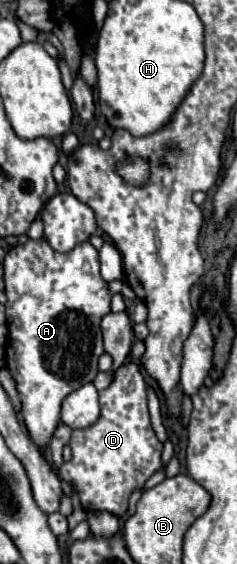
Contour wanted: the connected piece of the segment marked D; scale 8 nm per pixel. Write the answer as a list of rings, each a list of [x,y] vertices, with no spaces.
[[[138,363],[122,365],[116,371],[114,383],[100,391],[100,407],[100,419],[92,427],[72,431],[72,459],[58,469],[58,475],[76,489],[84,511],[108,511],[124,517],[132,491],[142,487],[152,473],[164,469],[162,443],[150,425],[146,383]]]

